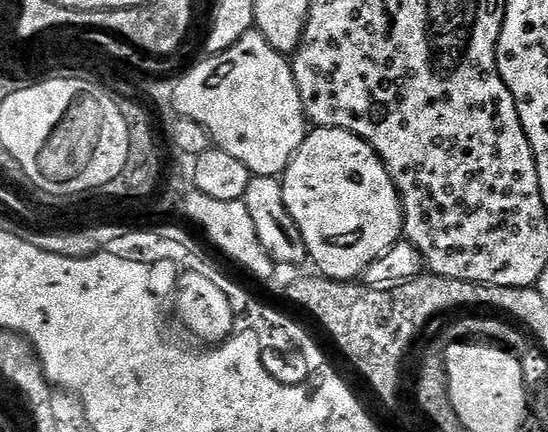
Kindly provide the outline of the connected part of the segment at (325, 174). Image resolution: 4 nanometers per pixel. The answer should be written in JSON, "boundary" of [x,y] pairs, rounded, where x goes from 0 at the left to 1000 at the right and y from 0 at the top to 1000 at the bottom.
{"boundary":[[[608,294],[564,301],[544,354],[518,396],[515,421],[522,484],[529,484],[529,502],[544,512],[544,530],[551,530],[551,549],[558,556],[562,597],[571,611],[577,606],[575,625],[591,644],[655,648],[675,611],[690,604],[690,595],[697,595],[721,563],[732,560],[737,486],[730,472],[730,449],[704,382],[661,317]]]}

